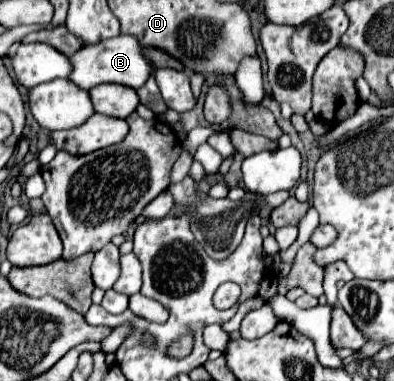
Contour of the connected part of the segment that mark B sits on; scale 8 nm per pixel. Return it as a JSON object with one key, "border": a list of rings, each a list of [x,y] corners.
{"border":[[[118,35],[110,41],[102,41],[102,45],[86,45],[74,55],[70,55],[70,81],[74,81],[80,89],[92,89],[102,83],[116,83],[126,85],[132,89],[140,89],[146,79],[152,75],[150,63],[142,57],[142,47],[138,45],[136,37],[130,35]]]}

